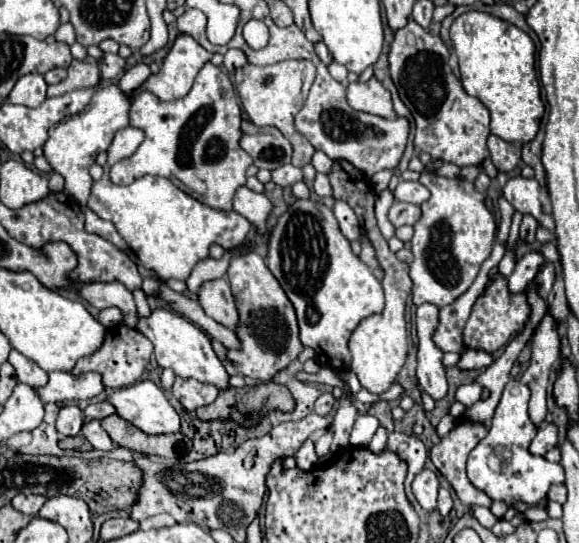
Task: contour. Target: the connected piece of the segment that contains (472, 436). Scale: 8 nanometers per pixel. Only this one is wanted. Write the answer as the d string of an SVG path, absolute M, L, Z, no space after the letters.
M459 417L457 419L457 425L455 429L451 429L437 445L433 445L433 449L429 451L429 457L433 461L433 465L437 467L437 471L451 483L451 487L455 489L457 497L461 503L469 505L469 507L475 507L475 505L483 505L483 507L491 507L493 499L487 497L483 491L475 489L471 485L471 481L467 481L467 475L465 475L465 461L467 461L467 455L469 451L487 435L487 427L483 423L473 423L469 421L467 417Z

